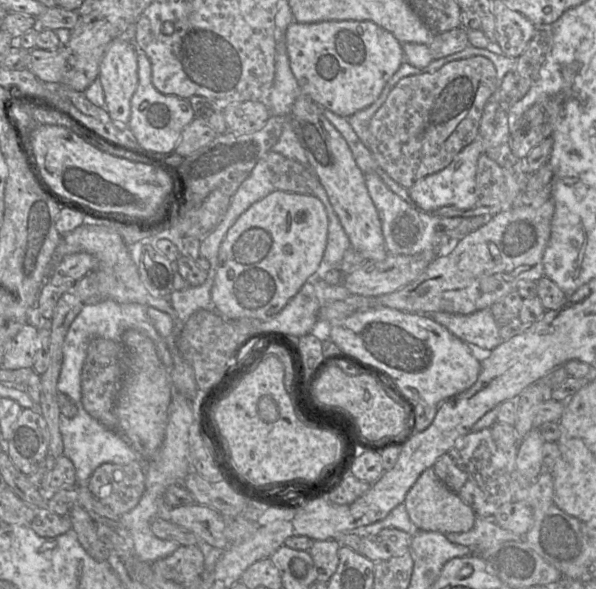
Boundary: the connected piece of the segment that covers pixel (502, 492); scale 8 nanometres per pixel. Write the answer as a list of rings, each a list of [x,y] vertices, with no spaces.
[[[490,428],[469,432],[458,438],[454,446],[438,458],[432,468],[441,482],[469,505],[477,517],[492,518],[493,520],[493,515],[497,509],[512,501],[511,473],[509,474],[506,470],[505,457],[497,448]]]

